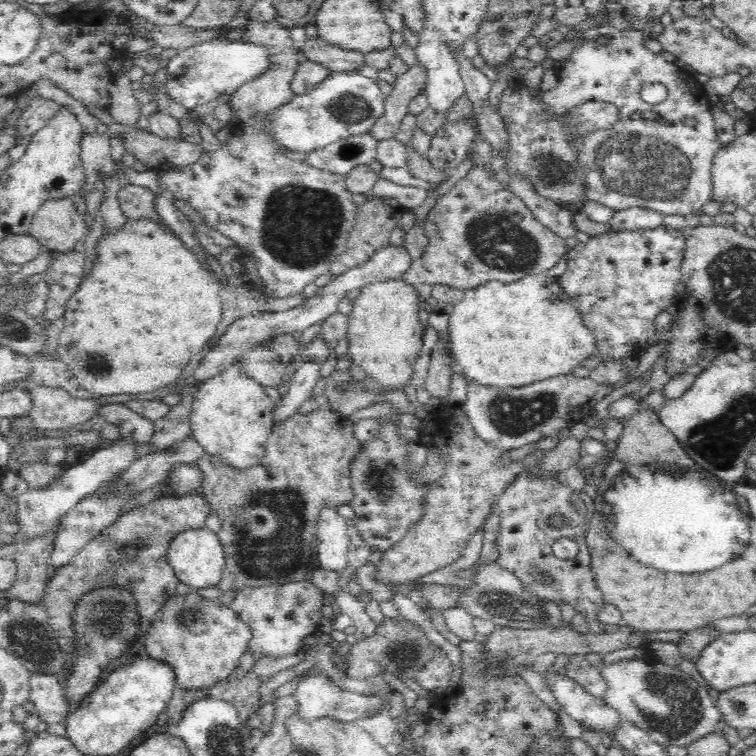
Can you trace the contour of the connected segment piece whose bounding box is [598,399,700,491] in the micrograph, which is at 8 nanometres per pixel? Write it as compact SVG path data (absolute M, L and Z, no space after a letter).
M639 399L639 410L631 415L630 418L624 420L624 430L622 436L616 441L616 445L612 445L615 454L611 458L609 465L603 474L603 482L598 486L600 491L610 488L610 484L622 476L626 468L630 466L644 466L652 464L652 462L666 462L680 464L680 467L687 467L691 470L699 470L700 466L697 462L688 456L683 449L681 442L668 430L659 419L659 413L654 412L651 408L645 409L642 406L642 400Z

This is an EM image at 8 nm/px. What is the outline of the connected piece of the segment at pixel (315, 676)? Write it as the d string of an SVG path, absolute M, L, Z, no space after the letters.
M310 668L306 672L306 677L299 682L295 690L295 696L298 698L298 708L300 715L305 720L311 720L316 718L338 718L338 720L346 720L346 722L352 722L352 720L358 720L358 718L364 718L368 714L368 710L372 708L378 708L382 704L382 700L374 695L363 695L357 692L340 689L335 686L333 680L328 678L327 674L317 668L313 670Z

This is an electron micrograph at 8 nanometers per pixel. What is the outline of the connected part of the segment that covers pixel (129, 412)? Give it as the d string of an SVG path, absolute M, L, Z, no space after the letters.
M104 404L102 408L98 408L97 414L100 414L108 425L114 424L123 438L135 438L137 442L148 443L154 436L154 421L121 404Z

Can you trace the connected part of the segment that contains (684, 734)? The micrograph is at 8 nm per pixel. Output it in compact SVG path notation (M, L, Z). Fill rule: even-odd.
M618 660L599 667L607 683L604 702L618 711L623 720L642 728L659 744L688 748L694 740L725 725L708 689L678 668L656 660Z

